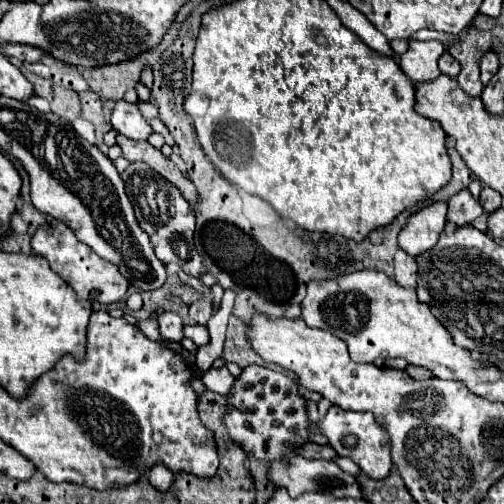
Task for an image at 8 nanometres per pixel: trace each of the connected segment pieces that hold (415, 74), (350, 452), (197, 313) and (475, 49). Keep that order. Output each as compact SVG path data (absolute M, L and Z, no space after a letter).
M410 41L408 51L402 55L400 67L412 83L432 81L440 75L438 59L444 53L440 41Z
M332 405L324 415L324 419L318 421L318 429L328 437L328 443L338 455L352 459L368 477L386 479L390 475L392 471L390 437L388 437L388 431L376 423L372 413L356 413L356 411L346 411Z
M202 293L190 305L190 317L196 319L200 325L206 325L206 321L212 317L212 295L210 293Z
M472 25L464 29L464 33L458 35L458 41L448 47L448 53L460 61L462 73L456 77L460 87L472 95L478 97L484 89L480 81L480 57L492 49L492 33L476 33Z

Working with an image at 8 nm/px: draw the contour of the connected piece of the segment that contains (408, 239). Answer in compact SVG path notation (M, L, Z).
M434 202L430 207L414 213L408 225L398 235L398 247L404 249L410 257L418 257L432 249L444 231L448 205L444 202Z

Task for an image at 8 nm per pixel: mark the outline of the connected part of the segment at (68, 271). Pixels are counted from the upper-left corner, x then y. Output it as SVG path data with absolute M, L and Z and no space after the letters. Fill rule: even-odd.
M48 219L46 225L42 225L36 231L36 235L32 237L32 249L36 255L44 257L50 263L50 269L58 277L62 277L78 293L80 299L98 301L104 305L118 303L130 287L128 279L116 269L116 265L112 265L110 261L104 261L100 255L96 255L92 249L88 249L88 245L78 241L76 235L72 233L72 229L68 229L68 225L64 225L62 221Z

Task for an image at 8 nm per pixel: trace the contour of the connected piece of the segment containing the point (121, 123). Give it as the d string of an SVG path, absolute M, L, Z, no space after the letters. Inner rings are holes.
M120 99L112 109L112 127L134 141L148 139L148 135L152 133L148 121L138 111L138 105L124 99Z

